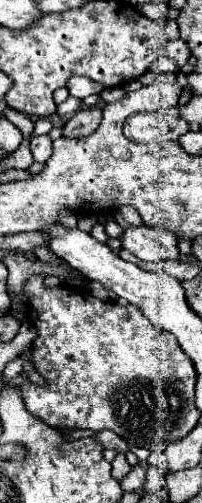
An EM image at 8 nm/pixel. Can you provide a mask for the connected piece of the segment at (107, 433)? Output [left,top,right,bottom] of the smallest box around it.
[97,430,127,452]

